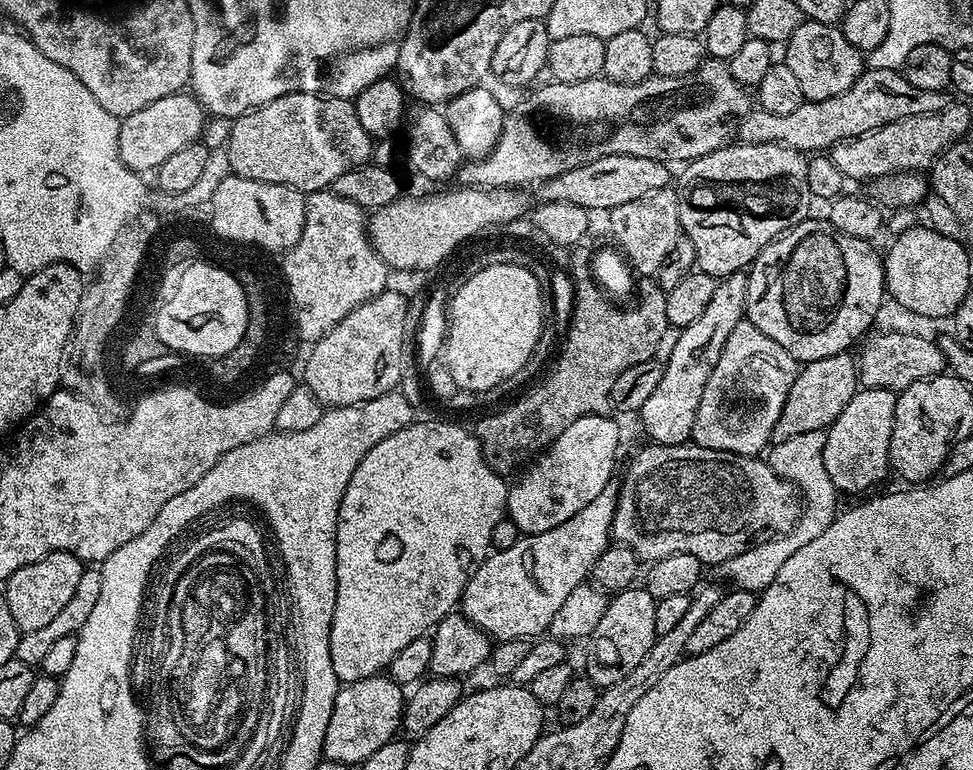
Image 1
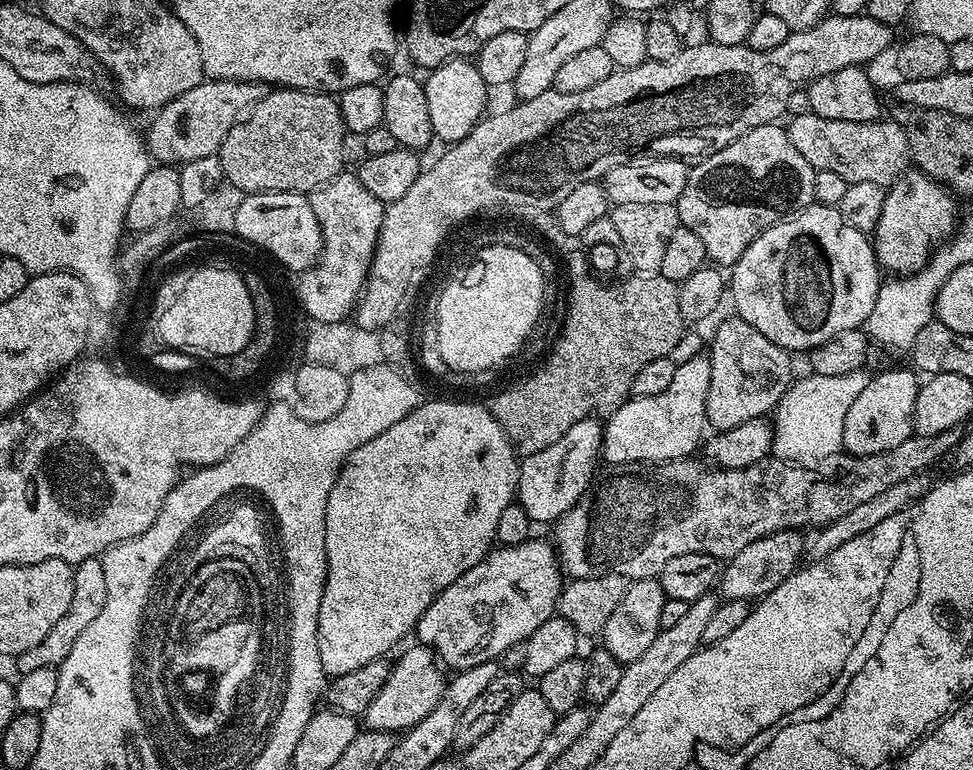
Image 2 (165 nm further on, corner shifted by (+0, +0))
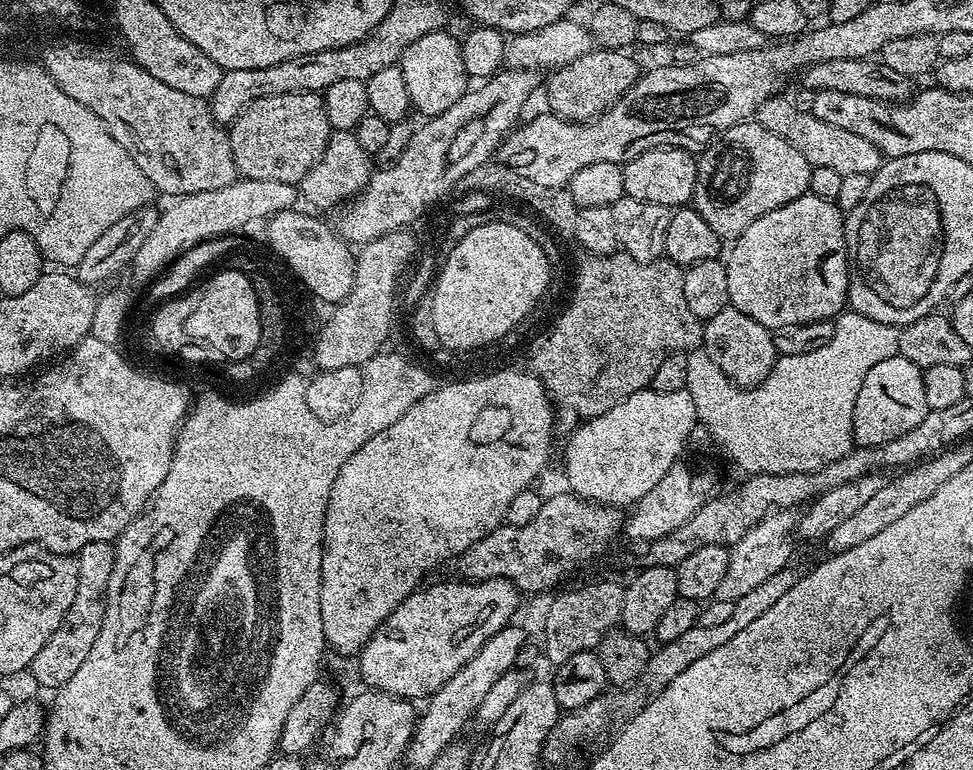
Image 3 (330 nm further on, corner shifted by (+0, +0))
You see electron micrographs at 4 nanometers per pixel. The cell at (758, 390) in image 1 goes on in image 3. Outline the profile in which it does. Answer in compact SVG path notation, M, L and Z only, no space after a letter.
M731 306L718 310L714 318L705 320L702 324L702 347L710 362L714 362L714 366L722 370L726 379L739 388L758 386L776 365L778 355L772 337L773 333L769 328L754 322L754 318Z

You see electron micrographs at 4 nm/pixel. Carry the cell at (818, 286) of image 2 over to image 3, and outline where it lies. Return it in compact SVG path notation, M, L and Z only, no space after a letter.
M805 194L799 196L794 202L782 206L778 210L770 210L770 214L766 214L754 222L750 222L750 226L746 226L744 233L736 237L734 243L731 245L731 248L733 247L732 253L726 256L728 281L730 282L730 294L728 295L729 305L738 310L742 310L742 314L754 318L754 322L758 322L770 330L786 326L798 326L806 322L832 320L839 316L841 312L845 311L848 302L848 247L844 241L844 221L845 217L833 201L823 200L817 196Z

